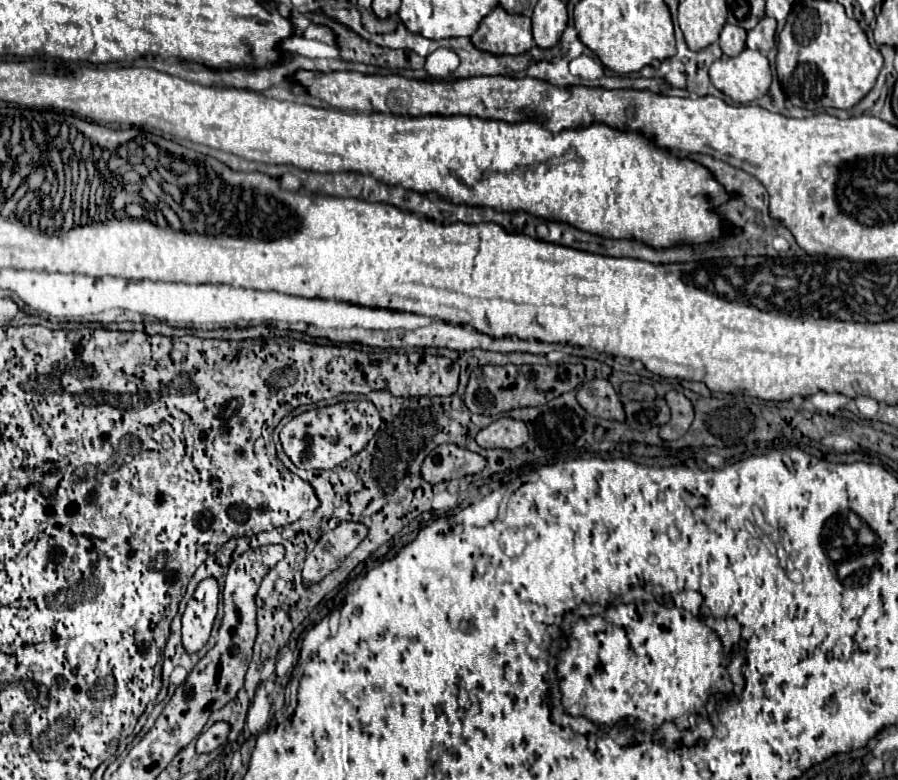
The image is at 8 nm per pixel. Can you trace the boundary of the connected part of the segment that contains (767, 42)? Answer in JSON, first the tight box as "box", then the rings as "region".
{"box":[760,17,776,51],"region":[[[764,17],[760,21],[762,29],[764,29],[764,41],[760,43],[760,51],[770,51],[774,47],[774,35],[776,35],[776,21],[770,17]]]}

